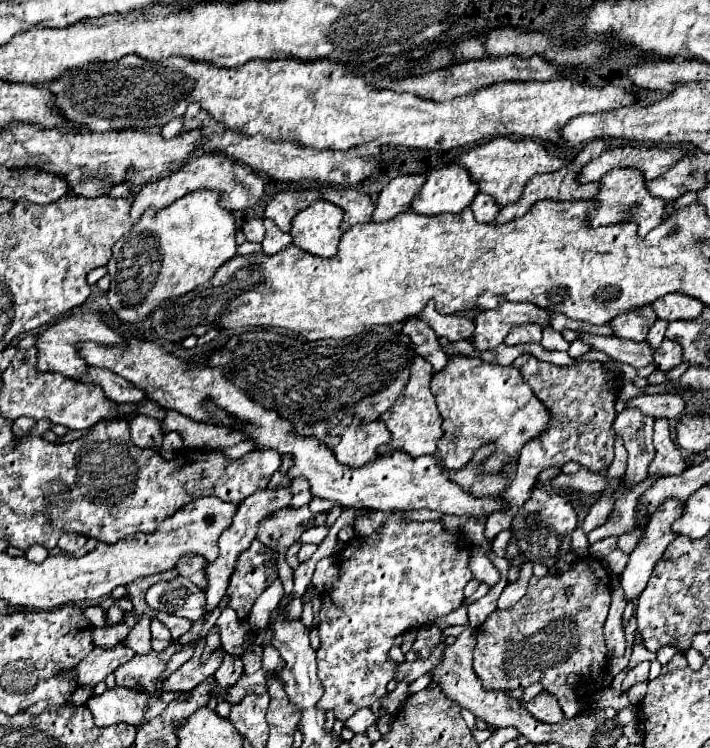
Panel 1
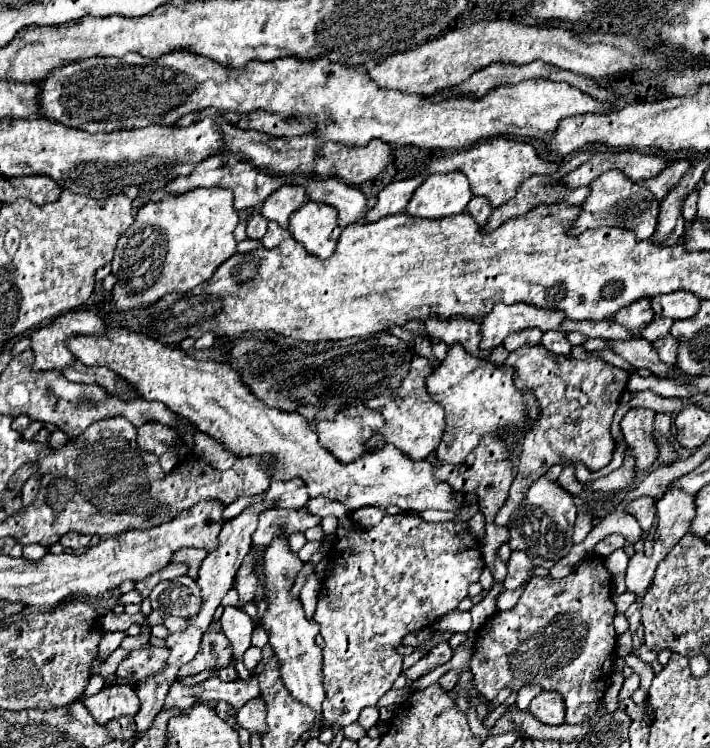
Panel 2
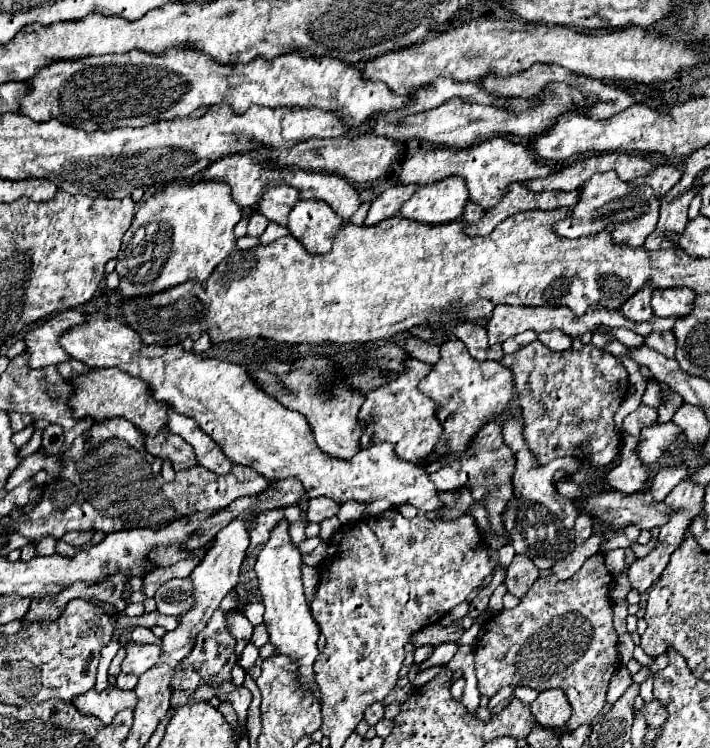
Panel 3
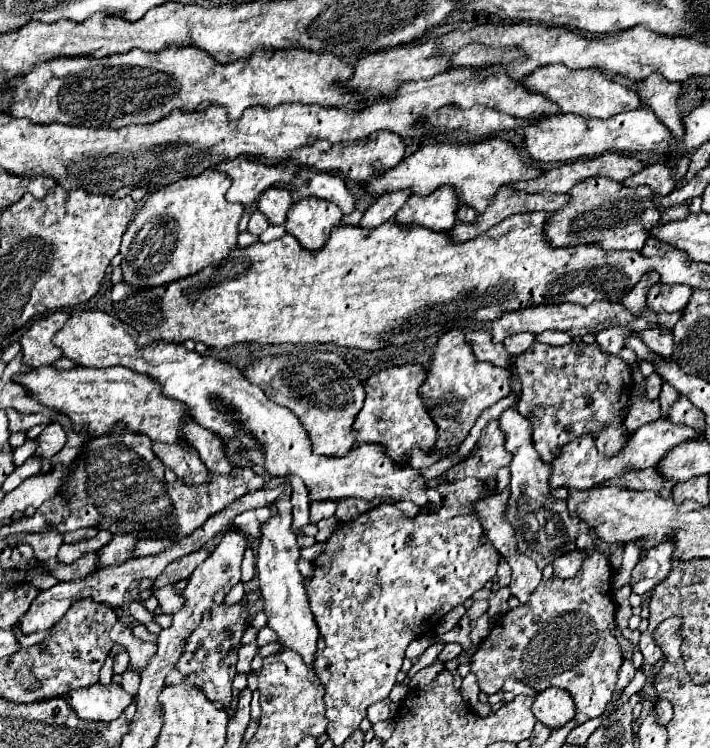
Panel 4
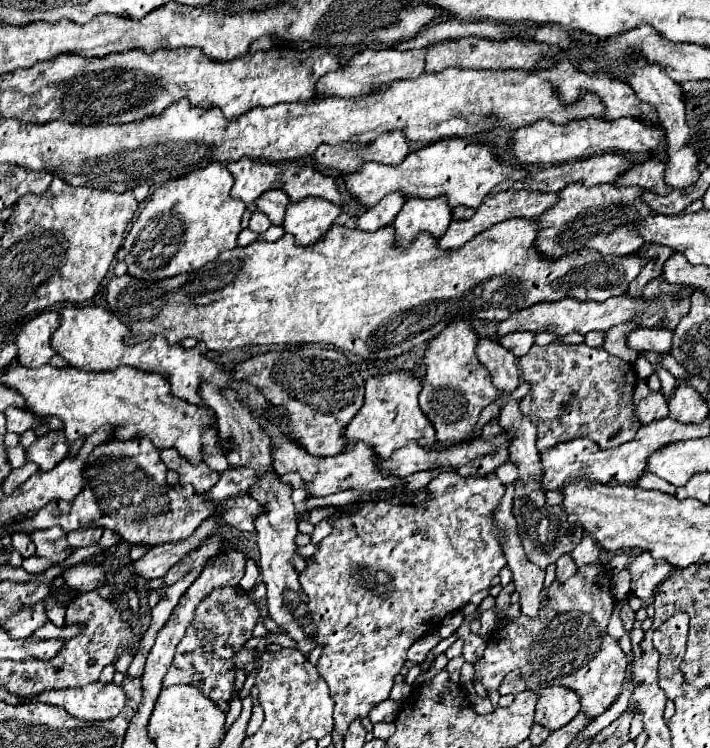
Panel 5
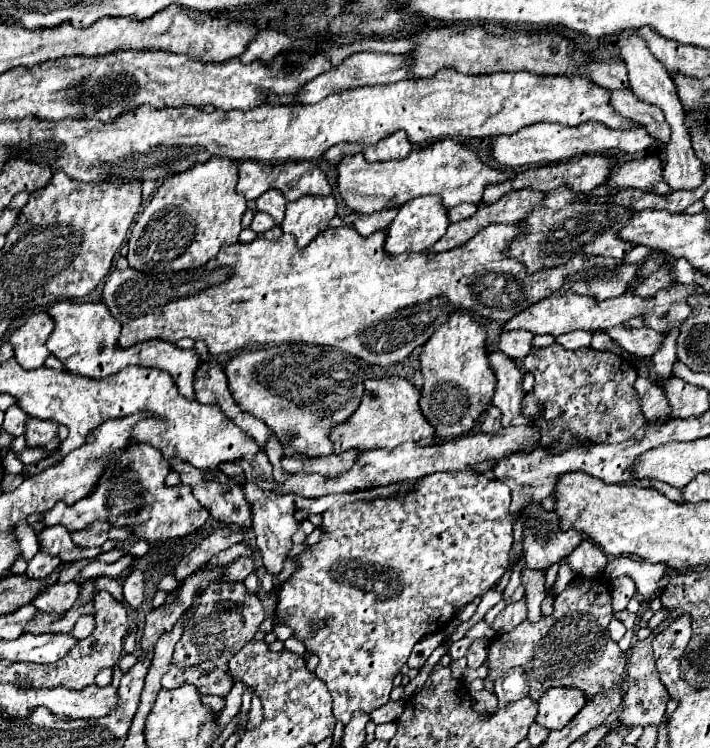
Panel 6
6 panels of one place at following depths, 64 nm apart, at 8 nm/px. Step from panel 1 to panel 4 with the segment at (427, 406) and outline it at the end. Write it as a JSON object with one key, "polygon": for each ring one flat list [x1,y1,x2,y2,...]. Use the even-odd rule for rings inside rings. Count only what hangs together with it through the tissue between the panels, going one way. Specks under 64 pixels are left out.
{"polygon":[[402,364,388,370,380,370,366,384,366,400,356,416,354,428,358,430,358,442,378,442,388,450,394,462,406,460,408,450,418,446,422,452,430,452,438,440,438,428,424,406,418,392,426,378,426,370,420,364]]}

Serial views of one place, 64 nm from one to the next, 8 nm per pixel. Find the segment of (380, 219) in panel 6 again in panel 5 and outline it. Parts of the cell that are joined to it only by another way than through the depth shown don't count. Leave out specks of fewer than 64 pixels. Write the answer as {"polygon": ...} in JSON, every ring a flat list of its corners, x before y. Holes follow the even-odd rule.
{"polygon":[[400,192,396,194,388,194,384,200,380,200,380,204,372,206,370,210,366,210,358,222,356,222,356,228,360,230,366,230,366,232,374,232,382,226,388,226,392,224,394,216,400,212,402,204,404,204,404,196,400,196]]}

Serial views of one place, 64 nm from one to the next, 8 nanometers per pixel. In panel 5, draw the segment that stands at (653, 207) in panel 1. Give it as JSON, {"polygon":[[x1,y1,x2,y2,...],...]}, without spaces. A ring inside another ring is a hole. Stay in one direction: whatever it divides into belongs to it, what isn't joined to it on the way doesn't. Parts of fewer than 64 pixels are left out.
{"polygon":[[570,184,558,192,558,204,538,218,540,234,536,238,536,250,544,256,562,256,580,248,596,248,604,256,634,254,644,248,640,236,636,236,636,220,652,216,652,208,640,200,642,188,620,188,618,184,596,184,584,188,582,184]]}

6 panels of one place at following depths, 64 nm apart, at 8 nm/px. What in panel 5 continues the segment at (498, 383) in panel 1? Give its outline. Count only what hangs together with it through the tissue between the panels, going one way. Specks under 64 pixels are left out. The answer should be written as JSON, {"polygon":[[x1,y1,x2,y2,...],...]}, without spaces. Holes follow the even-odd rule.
{"polygon":[[454,322,444,328,424,354,426,376,422,380,420,408,434,424,440,446,468,440,482,408,500,398,500,390,492,384,492,374,476,358,476,332,466,322]]}

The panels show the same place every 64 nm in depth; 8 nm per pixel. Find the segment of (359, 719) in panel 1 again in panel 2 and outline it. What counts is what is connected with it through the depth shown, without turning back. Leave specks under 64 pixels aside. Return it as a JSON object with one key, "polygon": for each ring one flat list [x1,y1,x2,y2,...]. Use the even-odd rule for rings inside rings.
{"polygon":[[364,708,364,712,360,712,360,720,356,720,356,724,360,724,362,728,372,728,378,724,378,708]]}

